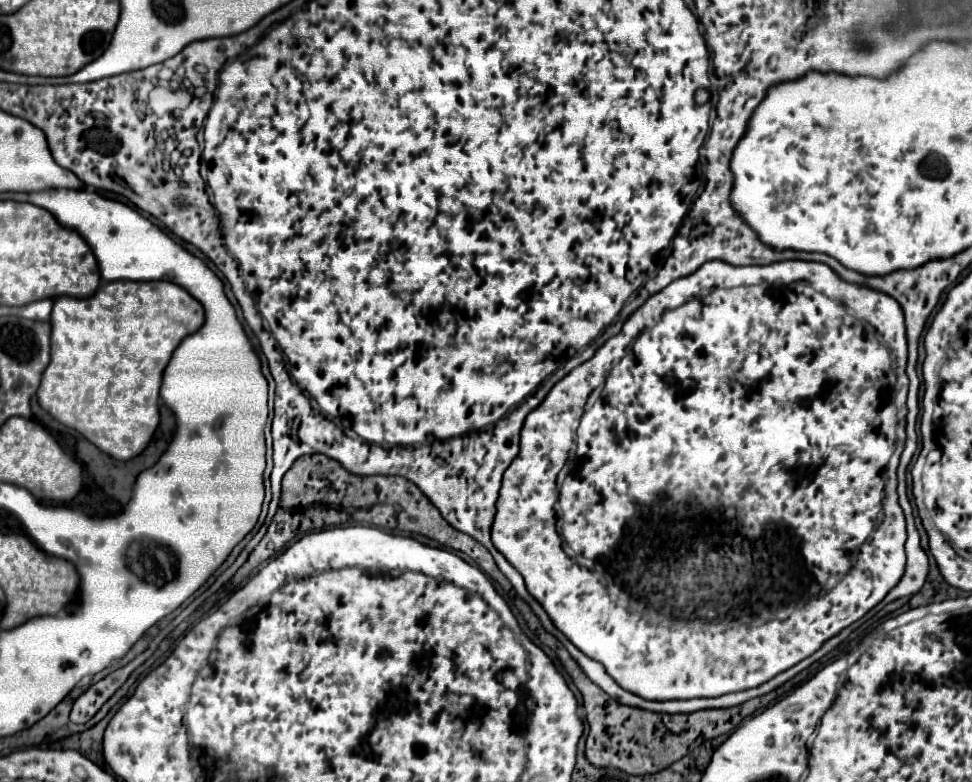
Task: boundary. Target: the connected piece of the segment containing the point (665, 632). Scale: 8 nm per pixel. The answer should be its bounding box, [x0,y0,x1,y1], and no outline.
[492,260,909,700]

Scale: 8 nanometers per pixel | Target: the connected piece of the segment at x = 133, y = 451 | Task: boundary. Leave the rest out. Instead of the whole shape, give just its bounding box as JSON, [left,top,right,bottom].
[38,280,204,460]

